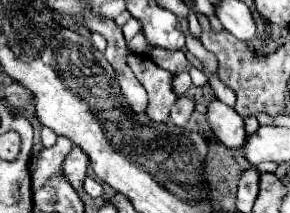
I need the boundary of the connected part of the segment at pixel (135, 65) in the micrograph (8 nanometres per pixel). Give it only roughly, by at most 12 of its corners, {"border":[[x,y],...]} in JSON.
{"border":[[130,53],[126,63],[148,91],[146,115],[168,123],[176,101],[174,75],[150,57]]}

